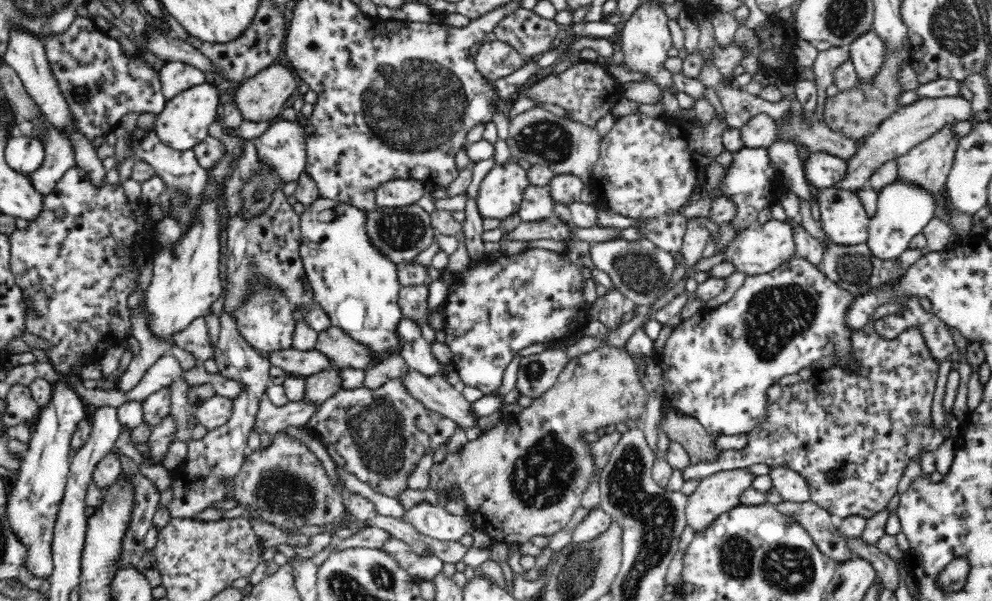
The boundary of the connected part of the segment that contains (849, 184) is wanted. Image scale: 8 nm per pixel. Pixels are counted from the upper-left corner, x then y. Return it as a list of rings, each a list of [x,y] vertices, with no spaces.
[[[961,95],[958,96],[944,96],[942,98],[923,98],[918,99],[912,104],[900,107],[894,114],[891,114],[886,120],[883,120],[879,126],[869,135],[866,142],[858,149],[858,152],[846,161],[846,174],[840,182],[836,182],[834,186],[836,189],[858,191],[860,188],[865,188],[868,185],[870,177],[873,172],[881,164],[888,162],[892,159],[897,159],[900,156],[904,156],[910,149],[918,146],[921,142],[928,140],[933,134],[936,134],[941,128],[944,128],[947,124],[954,124],[961,120],[970,120],[973,116],[971,109],[971,102],[964,99]]]

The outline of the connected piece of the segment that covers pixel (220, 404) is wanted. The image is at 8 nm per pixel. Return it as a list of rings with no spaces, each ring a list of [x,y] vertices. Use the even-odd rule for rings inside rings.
[[[214,395],[208,400],[196,403],[190,408],[190,413],[194,413],[207,430],[217,429],[230,420],[233,413],[233,401],[220,395]]]

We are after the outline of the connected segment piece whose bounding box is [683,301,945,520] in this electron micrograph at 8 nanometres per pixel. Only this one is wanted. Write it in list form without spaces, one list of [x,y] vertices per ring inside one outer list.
[[[892,301],[879,306],[874,311],[872,318],[862,327],[862,330],[853,332],[851,335],[850,357],[852,357],[852,360],[850,360],[848,366],[845,366],[845,364],[841,366],[839,362],[836,362],[830,368],[814,370],[812,376],[804,381],[783,386],[781,397],[775,403],[766,406],[767,410],[766,416],[764,416],[764,422],[760,422],[760,425],[756,426],[752,433],[748,434],[745,447],[740,450],[723,450],[716,461],[693,461],[692,464],[683,470],[684,479],[692,480],[692,478],[696,478],[700,480],[711,476],[711,474],[716,474],[720,470],[744,468],[752,466],[752,464],[767,464],[770,468],[786,467],[796,471],[798,475],[806,480],[811,494],[811,501],[816,503],[820,508],[827,510],[836,520],[846,518],[848,515],[860,515],[869,519],[876,513],[884,510],[890,498],[894,494],[897,494],[897,486],[902,480],[904,471],[908,468],[908,465],[915,459],[918,459],[918,463],[920,464],[921,457],[926,452],[935,451],[945,439],[944,435],[940,433],[941,429],[938,429],[934,425],[934,421],[932,421],[932,398],[934,396],[934,388],[936,388],[940,360],[936,360],[932,356],[932,353],[930,353],[930,349],[928,349],[926,341],[924,341],[922,331],[917,326],[910,326],[910,328],[904,330],[897,338],[884,339],[878,335],[878,331],[874,328],[874,324],[878,319],[886,319],[890,315],[901,315],[906,309],[907,306],[903,306],[903,301]]]

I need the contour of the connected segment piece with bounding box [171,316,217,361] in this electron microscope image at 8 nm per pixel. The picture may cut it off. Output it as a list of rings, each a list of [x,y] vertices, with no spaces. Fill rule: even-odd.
[[[206,317],[195,318],[184,331],[175,333],[171,339],[178,347],[191,353],[199,361],[205,361],[216,355],[208,339]]]

